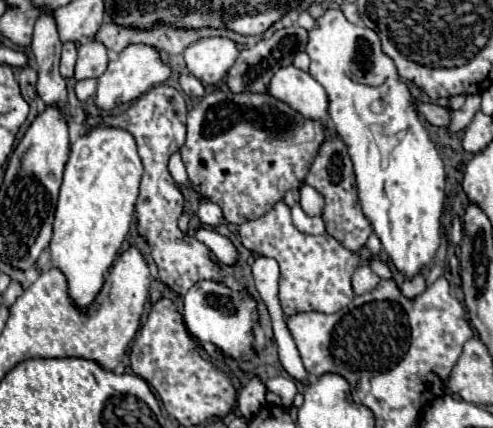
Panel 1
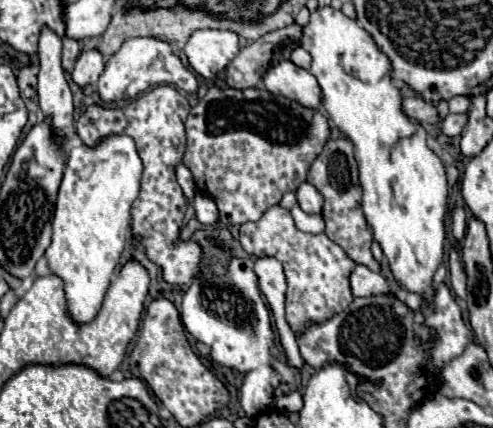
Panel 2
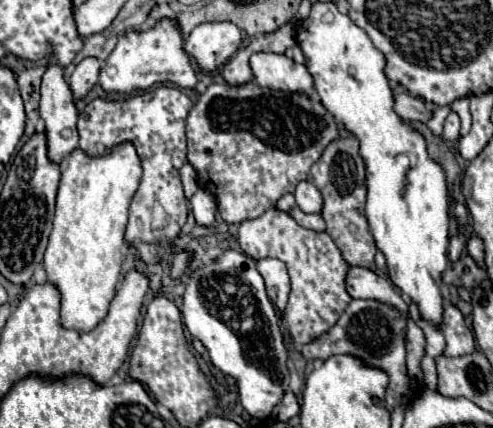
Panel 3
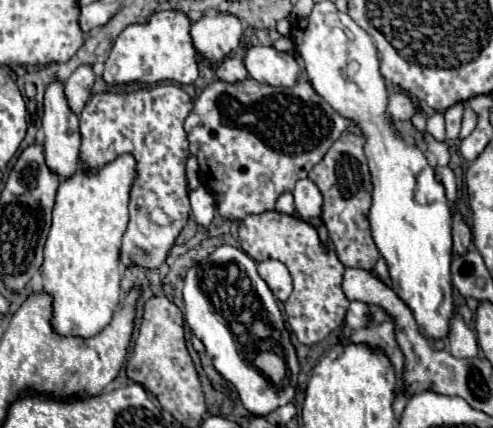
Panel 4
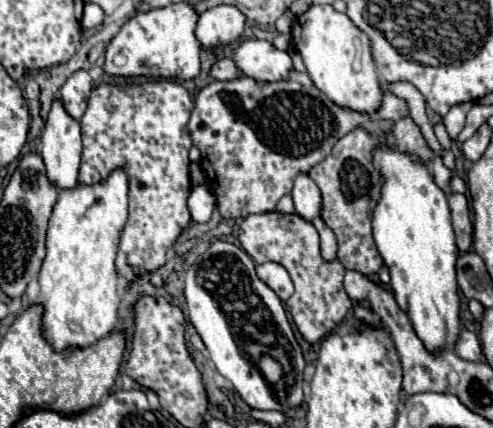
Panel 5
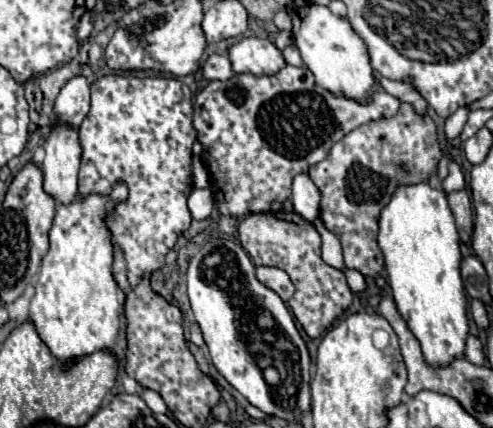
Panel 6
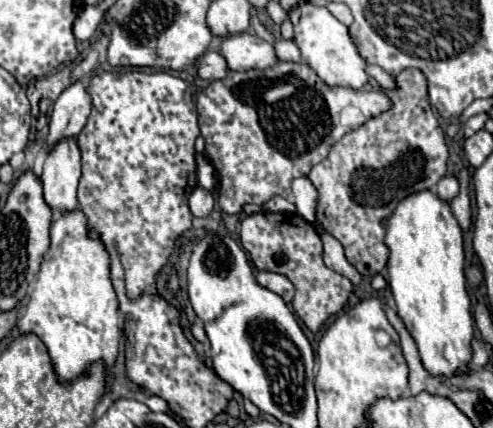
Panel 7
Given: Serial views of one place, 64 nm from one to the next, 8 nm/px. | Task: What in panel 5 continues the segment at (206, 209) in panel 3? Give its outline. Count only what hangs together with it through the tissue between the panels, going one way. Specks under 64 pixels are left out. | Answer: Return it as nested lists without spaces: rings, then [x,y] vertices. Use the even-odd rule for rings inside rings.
[[[202,184],[194,186],[190,192],[190,198],[188,198],[188,208],[190,208],[194,222],[206,224],[212,218],[212,212],[216,208],[216,198],[206,186],[202,186]]]

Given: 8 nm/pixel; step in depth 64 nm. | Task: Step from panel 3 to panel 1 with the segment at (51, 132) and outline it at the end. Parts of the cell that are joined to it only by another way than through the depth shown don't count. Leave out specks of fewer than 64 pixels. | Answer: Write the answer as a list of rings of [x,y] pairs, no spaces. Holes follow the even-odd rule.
[[[44,10],[38,16],[32,34],[32,52],[38,64],[38,94],[42,96],[44,104],[60,104],[60,108],[64,108],[66,82],[58,72],[60,48],[62,42],[58,38],[52,10]]]

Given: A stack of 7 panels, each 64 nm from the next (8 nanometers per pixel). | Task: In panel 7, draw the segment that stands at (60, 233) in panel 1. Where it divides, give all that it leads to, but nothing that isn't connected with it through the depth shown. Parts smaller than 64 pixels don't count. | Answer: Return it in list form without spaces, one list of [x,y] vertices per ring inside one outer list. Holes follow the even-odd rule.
[[[80,208],[62,212],[50,226],[50,238],[50,250],[42,260],[38,282],[30,294],[28,310],[16,326],[16,332],[34,332],[46,344],[60,382],[72,382],[96,360],[102,360],[106,368],[114,366],[122,334],[118,326],[118,298],[110,282],[110,256],[102,240],[90,238],[88,220]]]

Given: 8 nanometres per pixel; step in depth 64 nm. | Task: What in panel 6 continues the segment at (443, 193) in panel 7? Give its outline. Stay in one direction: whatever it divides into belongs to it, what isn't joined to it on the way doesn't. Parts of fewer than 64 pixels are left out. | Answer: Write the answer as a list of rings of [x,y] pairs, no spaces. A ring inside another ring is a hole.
[[[450,160],[448,162],[448,178],[442,182],[442,190],[444,192],[454,192],[454,190],[462,190],[466,184],[464,184],[464,176],[462,176],[462,170],[460,170],[460,166],[454,162],[454,160]]]

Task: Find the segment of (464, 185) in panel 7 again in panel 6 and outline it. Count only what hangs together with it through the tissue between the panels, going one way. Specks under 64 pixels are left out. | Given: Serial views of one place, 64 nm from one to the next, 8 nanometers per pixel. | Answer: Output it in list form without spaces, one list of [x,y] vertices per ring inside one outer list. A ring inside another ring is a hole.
[[[466,190],[450,192],[448,204],[452,208],[462,244],[470,244],[470,238],[472,238],[472,206],[470,206],[470,198],[468,198]]]

